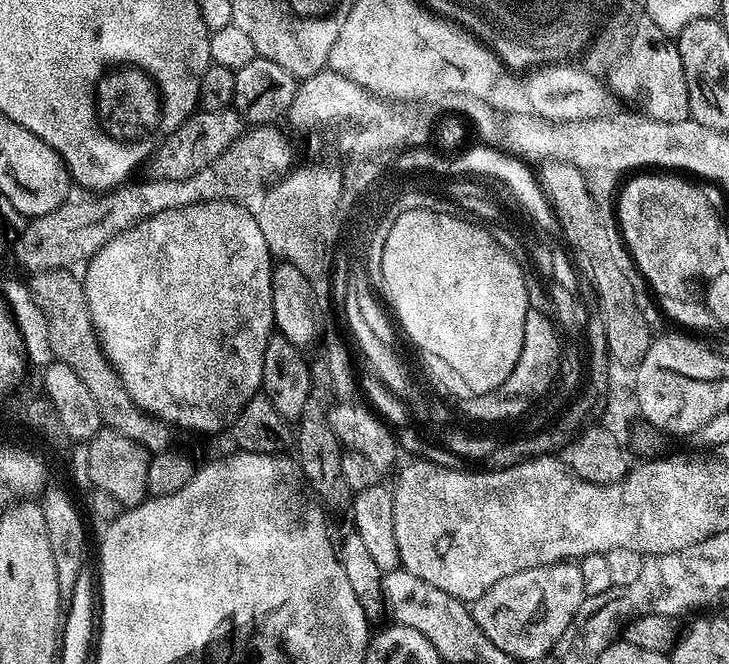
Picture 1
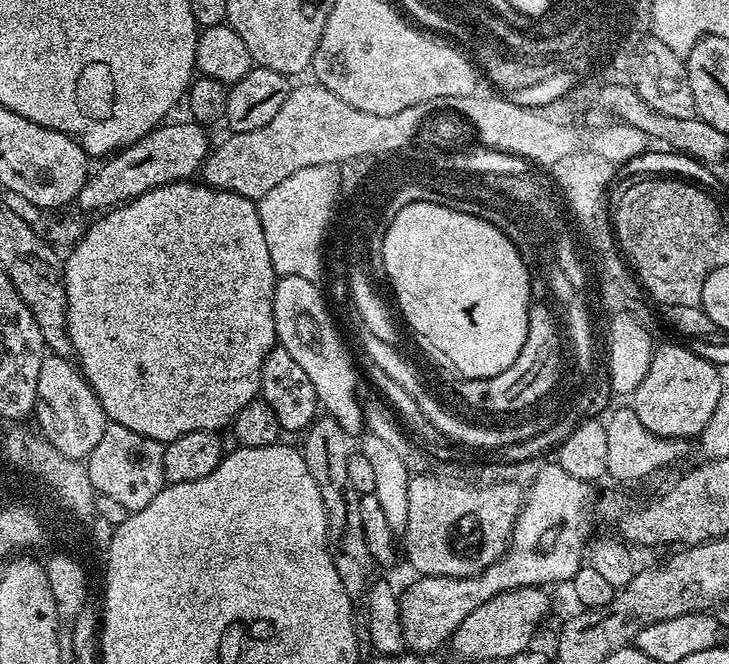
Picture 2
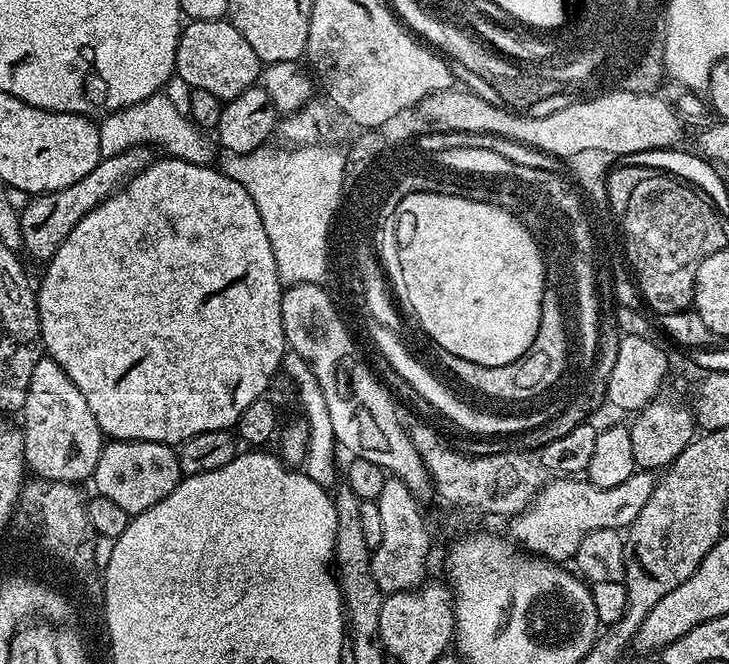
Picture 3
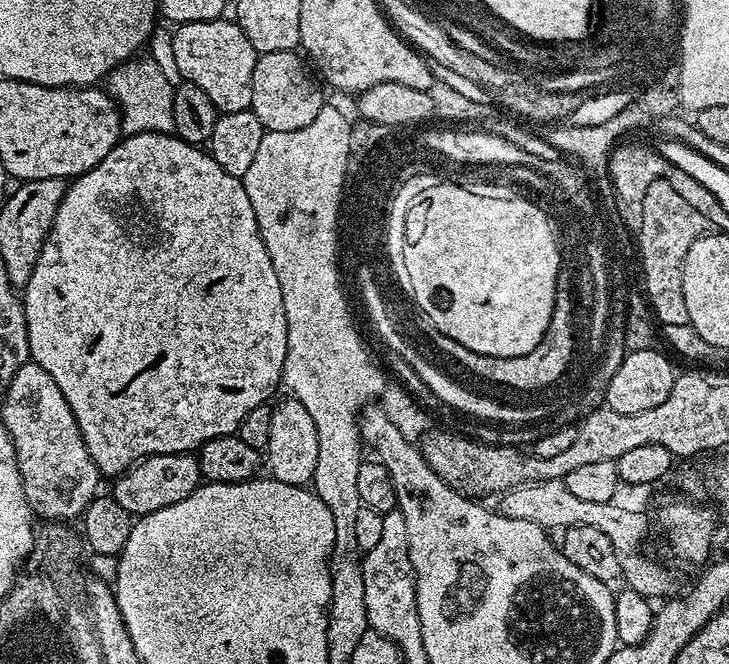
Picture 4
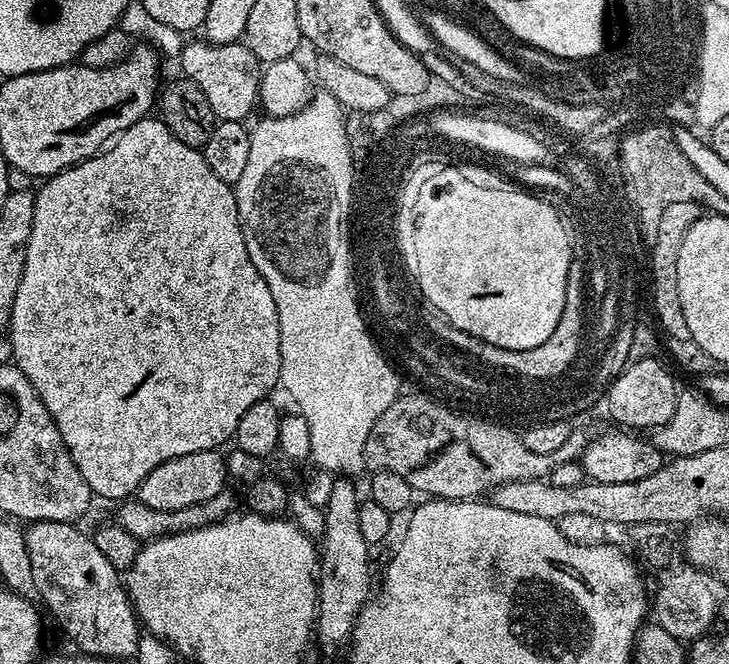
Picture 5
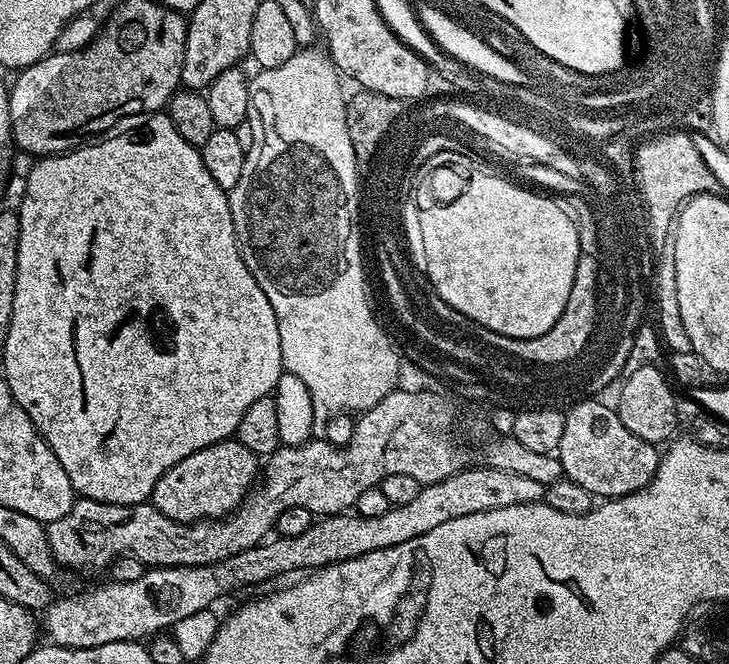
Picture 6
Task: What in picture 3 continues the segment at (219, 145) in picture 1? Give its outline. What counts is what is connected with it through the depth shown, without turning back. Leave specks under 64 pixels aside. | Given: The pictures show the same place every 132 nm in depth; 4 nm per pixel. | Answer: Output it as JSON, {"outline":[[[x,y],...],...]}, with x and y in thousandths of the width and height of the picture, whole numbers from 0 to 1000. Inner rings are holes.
{"outline":[[[207,221],[180,223],[156,238],[139,238],[134,250],[118,262],[118,268],[107,268],[102,280],[91,280],[91,286],[78,289],[56,289],[45,294],[44,301],[27,319],[27,339],[30,340],[32,378],[40,380],[49,392],[64,395],[91,364],[91,352],[123,322],[148,295],[155,295],[160,286],[169,283],[181,267],[188,265],[199,250],[207,247],[211,239],[211,229]]]}

